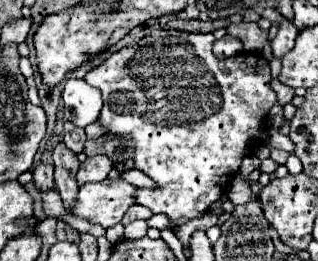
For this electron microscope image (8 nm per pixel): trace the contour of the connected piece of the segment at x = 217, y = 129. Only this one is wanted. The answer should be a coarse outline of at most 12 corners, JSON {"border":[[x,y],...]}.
{"border":[[154,28],[84,78],[176,232],[276,102],[260,54]]}

